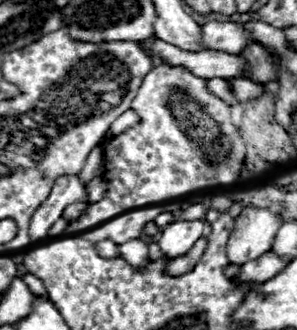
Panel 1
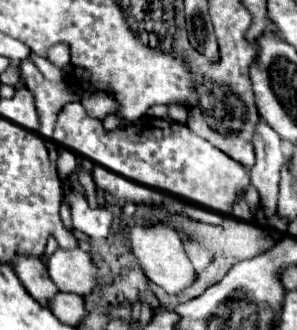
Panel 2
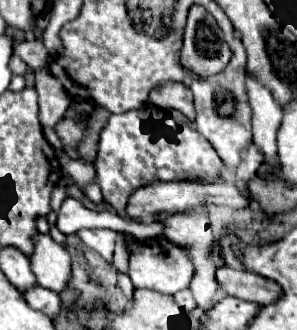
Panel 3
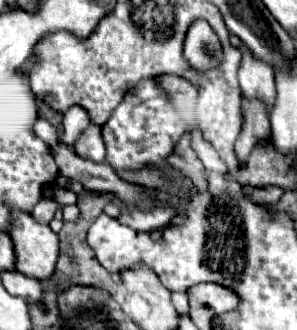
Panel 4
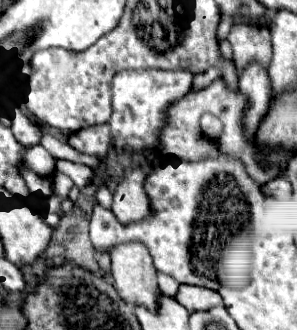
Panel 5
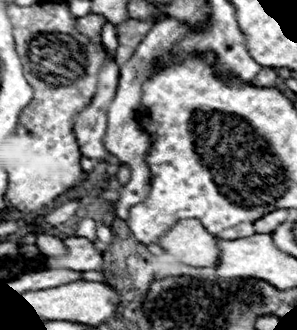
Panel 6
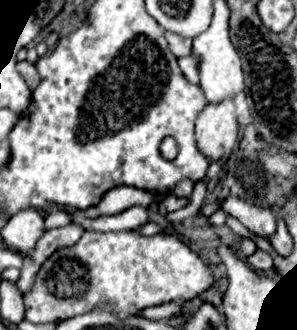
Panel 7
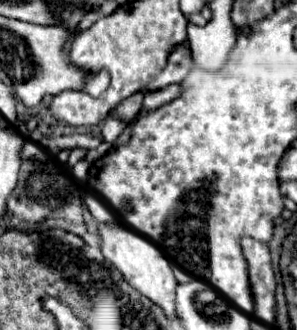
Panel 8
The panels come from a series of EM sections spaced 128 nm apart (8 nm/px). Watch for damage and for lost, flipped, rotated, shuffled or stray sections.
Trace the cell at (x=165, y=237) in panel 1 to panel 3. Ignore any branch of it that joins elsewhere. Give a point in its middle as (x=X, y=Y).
(x=102, y=241)

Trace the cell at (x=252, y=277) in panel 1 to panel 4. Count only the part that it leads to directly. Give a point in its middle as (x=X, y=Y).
(x=0, y=247)

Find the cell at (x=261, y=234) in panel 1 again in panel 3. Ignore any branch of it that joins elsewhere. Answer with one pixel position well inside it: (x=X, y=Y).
(x=51, y=264)

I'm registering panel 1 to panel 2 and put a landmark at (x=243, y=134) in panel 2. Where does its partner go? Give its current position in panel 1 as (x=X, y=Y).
(x=129, y=69)

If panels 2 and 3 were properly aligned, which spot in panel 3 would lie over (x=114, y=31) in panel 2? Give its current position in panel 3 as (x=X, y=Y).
(x=116, y=26)

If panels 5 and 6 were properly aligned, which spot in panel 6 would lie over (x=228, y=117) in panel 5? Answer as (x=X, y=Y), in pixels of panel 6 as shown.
(x=169, y=74)

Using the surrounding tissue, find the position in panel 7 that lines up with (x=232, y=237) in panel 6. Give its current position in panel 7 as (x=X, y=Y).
(x=198, y=67)

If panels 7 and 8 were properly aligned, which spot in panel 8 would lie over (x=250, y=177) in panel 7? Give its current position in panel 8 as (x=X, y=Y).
(x=66, y=193)

